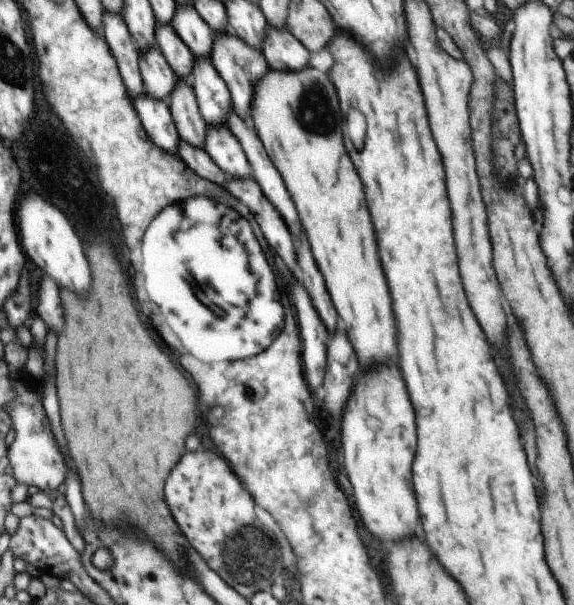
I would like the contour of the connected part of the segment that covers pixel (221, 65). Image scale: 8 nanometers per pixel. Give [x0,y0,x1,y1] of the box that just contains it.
[209,31,269,128]

